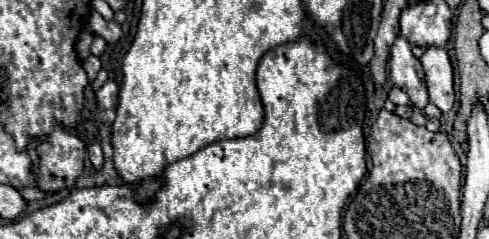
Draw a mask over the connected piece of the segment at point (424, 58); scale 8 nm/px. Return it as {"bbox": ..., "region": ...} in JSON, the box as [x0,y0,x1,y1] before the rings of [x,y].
{"bbox":[421,47,455,109],"region":[[[429,47],[421,55],[421,63],[425,69],[429,101],[439,109],[451,109],[455,105],[455,89],[449,53],[443,47]]]}

